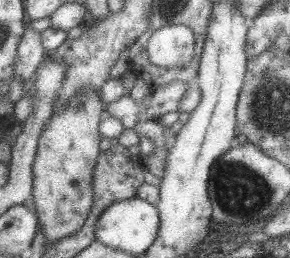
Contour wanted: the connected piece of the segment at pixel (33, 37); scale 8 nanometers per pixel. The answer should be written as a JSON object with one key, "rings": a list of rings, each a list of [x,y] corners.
{"rings":[[[29,26],[27,34],[20,45],[19,64],[17,64],[17,75],[25,80],[36,77],[40,67],[50,56],[44,44],[44,37],[39,31]]]}

